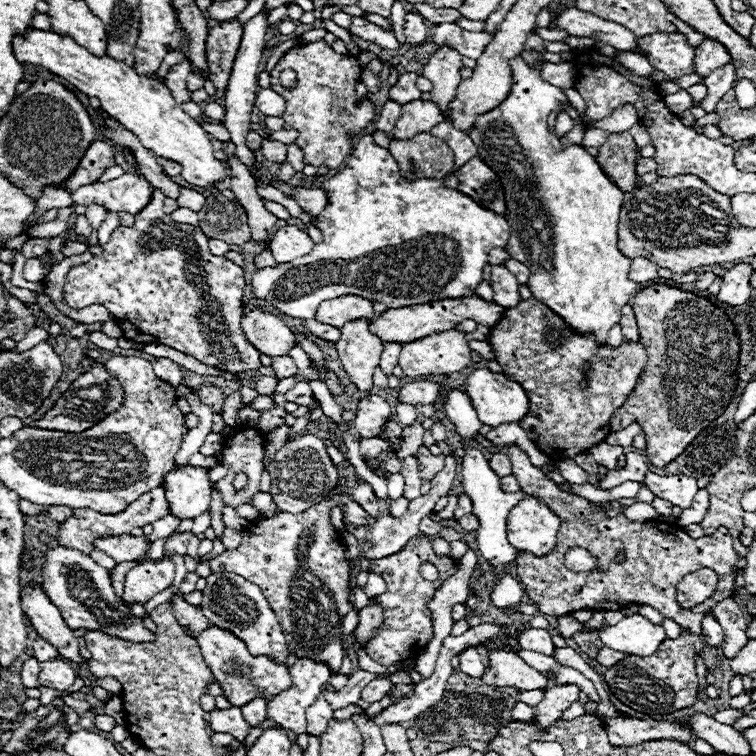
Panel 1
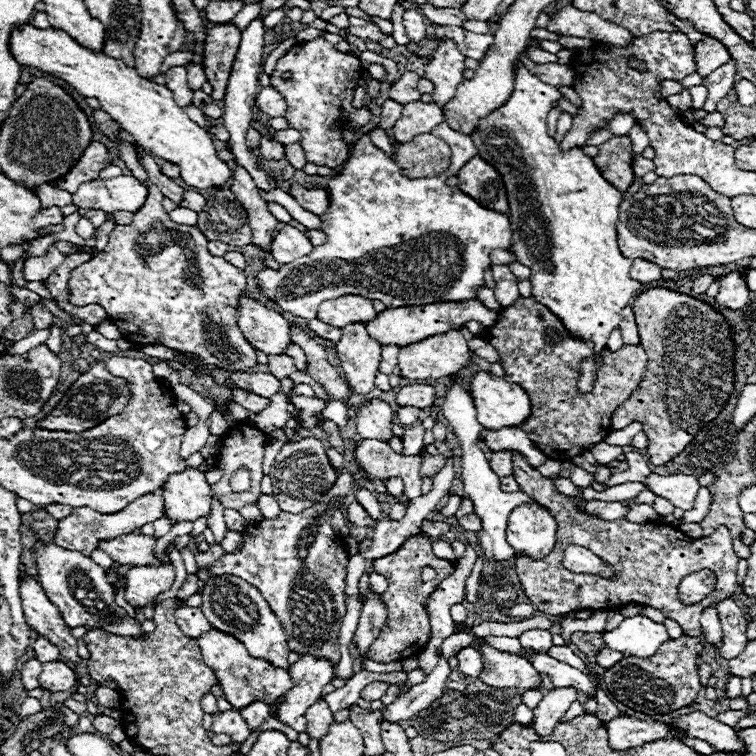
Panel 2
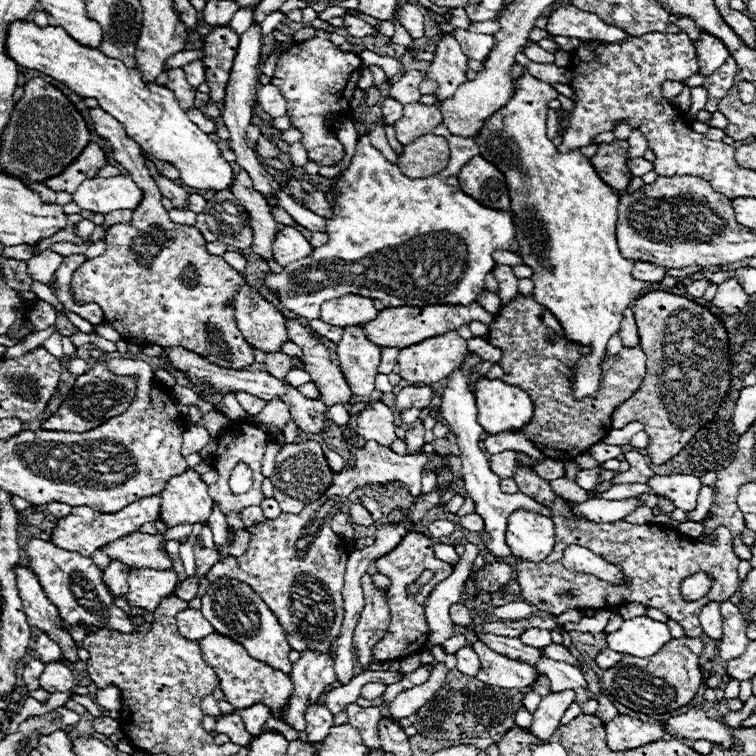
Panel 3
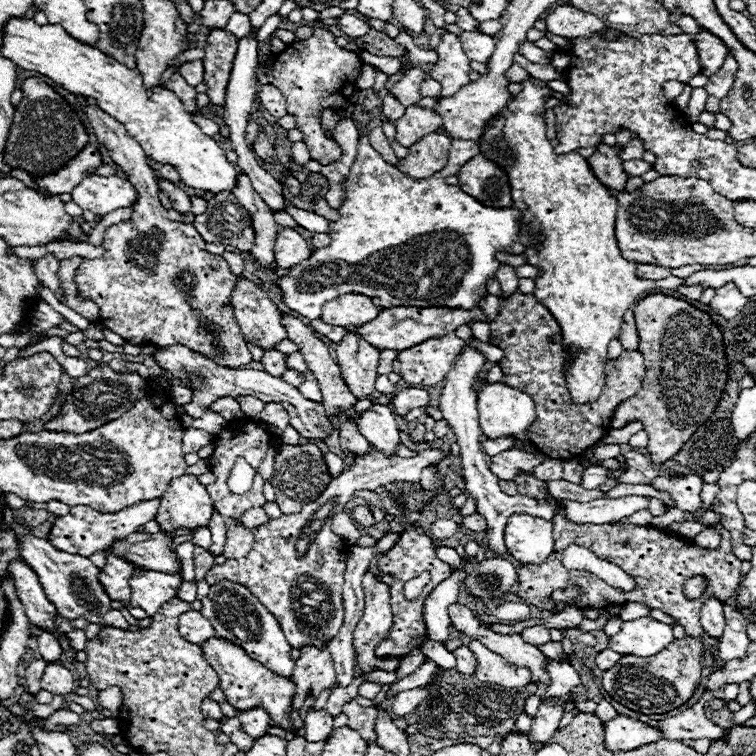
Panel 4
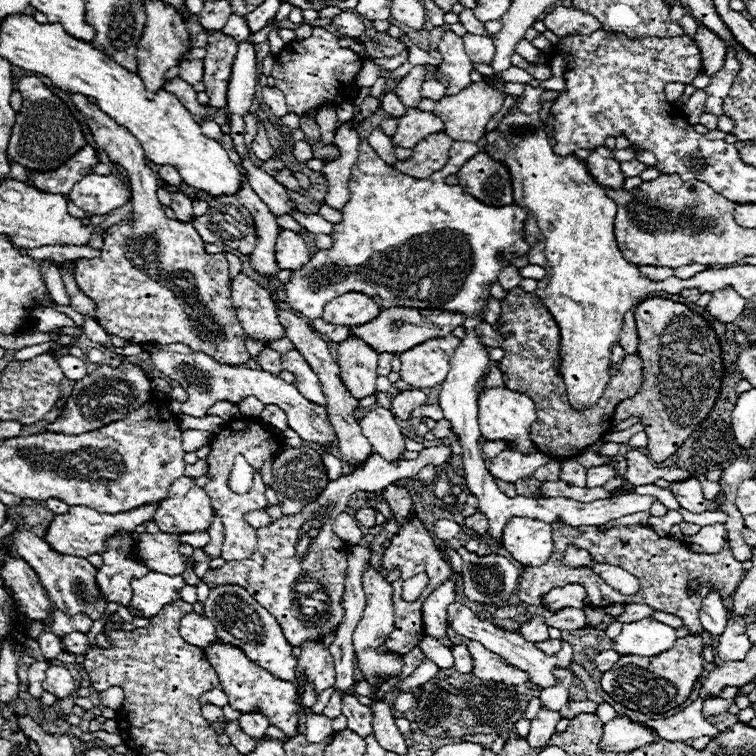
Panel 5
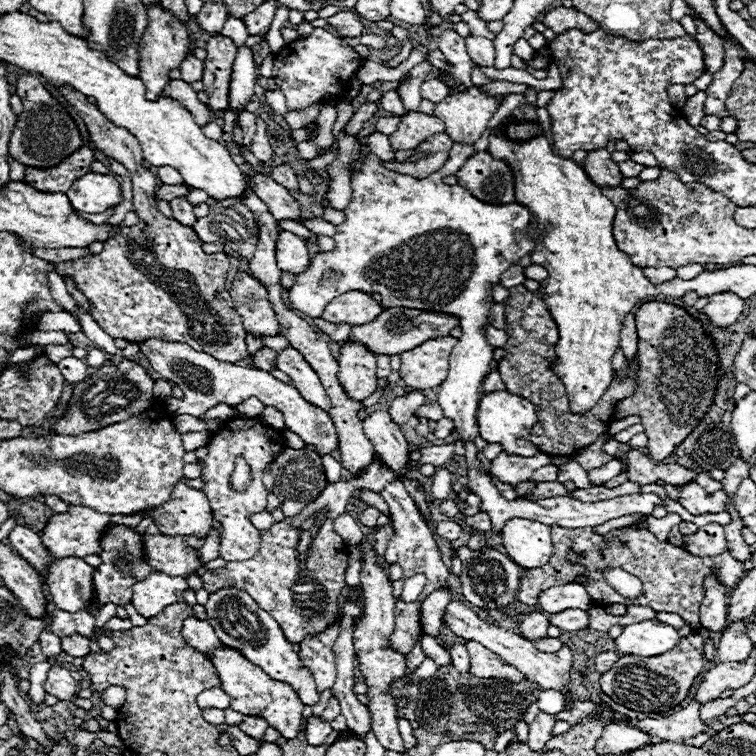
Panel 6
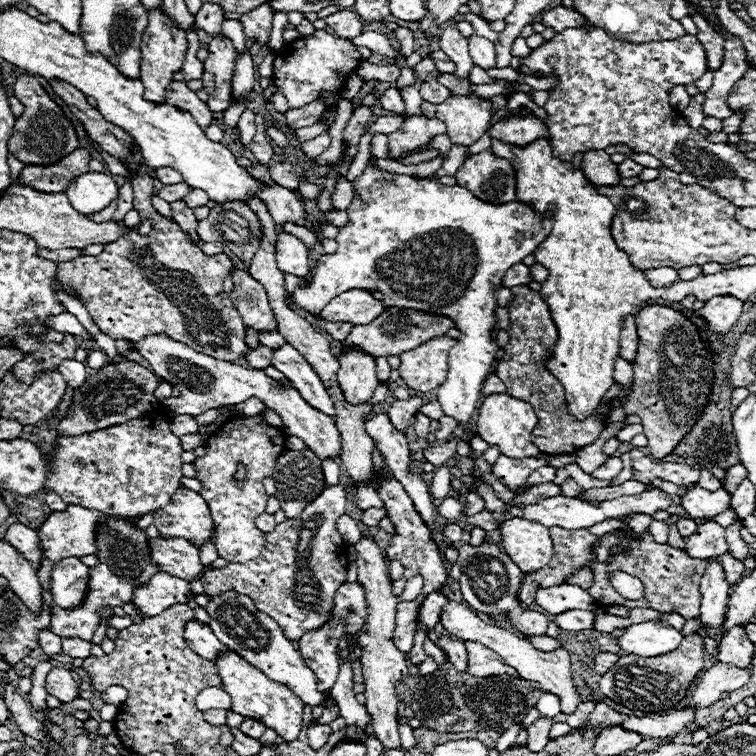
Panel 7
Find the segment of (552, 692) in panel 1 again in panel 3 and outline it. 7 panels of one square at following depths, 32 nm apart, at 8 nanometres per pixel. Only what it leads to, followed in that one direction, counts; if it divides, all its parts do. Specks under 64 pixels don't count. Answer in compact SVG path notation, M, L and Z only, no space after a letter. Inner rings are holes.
M564 690L564 692L556 692L556 694L546 694L542 696L542 702L538 704L536 712L534 712L534 722L532 722L532 734L540 740L548 740L554 730L560 724L560 718L564 716L564 712L568 710L568 706L574 702L576 692L574 690Z

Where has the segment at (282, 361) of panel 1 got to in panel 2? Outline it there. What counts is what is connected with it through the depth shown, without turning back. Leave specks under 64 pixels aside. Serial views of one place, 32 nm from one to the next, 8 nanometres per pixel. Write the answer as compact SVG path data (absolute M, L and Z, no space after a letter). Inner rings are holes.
M278 354L278 356L268 356L268 358L270 358L268 368L270 368L270 372L272 372L278 380L288 378L292 372L296 372L296 366L294 366L294 362L292 362L290 356Z

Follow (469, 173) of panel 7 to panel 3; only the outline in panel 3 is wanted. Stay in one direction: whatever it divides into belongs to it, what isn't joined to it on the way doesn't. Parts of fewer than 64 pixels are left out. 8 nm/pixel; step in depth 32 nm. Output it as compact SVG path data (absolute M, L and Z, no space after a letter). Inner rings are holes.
M474 156L468 164L458 172L460 190L474 200L478 200L486 208L494 210L510 210L508 188L502 172L482 156Z

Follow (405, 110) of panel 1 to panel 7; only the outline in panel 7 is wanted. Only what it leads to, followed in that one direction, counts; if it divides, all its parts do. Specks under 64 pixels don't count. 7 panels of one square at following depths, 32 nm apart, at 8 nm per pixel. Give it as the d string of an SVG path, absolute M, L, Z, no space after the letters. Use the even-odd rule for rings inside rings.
M404 116L404 124L394 132L388 134L390 142L390 154L396 160L404 152L412 152L424 144L430 142L430 138L446 134L444 122L438 118L428 118L428 116Z

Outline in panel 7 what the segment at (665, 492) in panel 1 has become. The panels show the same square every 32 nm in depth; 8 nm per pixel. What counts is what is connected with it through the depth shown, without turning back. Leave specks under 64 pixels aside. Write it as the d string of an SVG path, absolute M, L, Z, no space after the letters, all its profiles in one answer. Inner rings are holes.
M694 484L690 490L686 490L686 494L682 494L680 504L692 518L716 516L730 508L730 494L722 488L716 492L708 492Z

